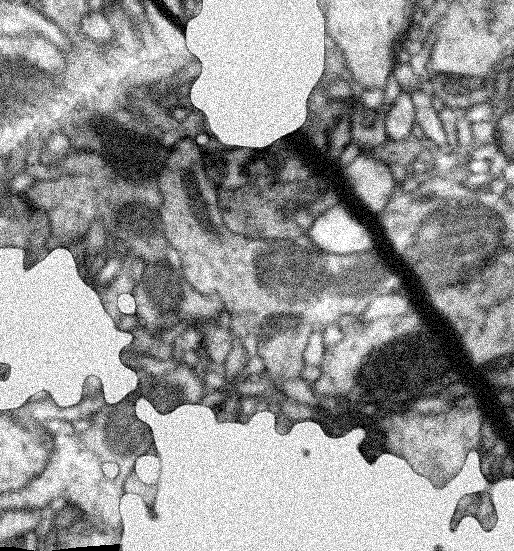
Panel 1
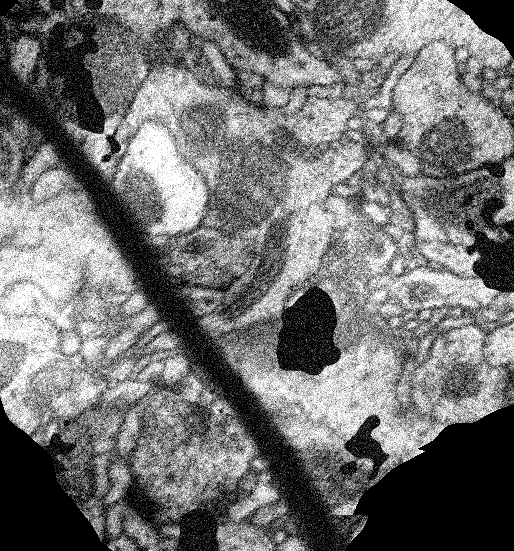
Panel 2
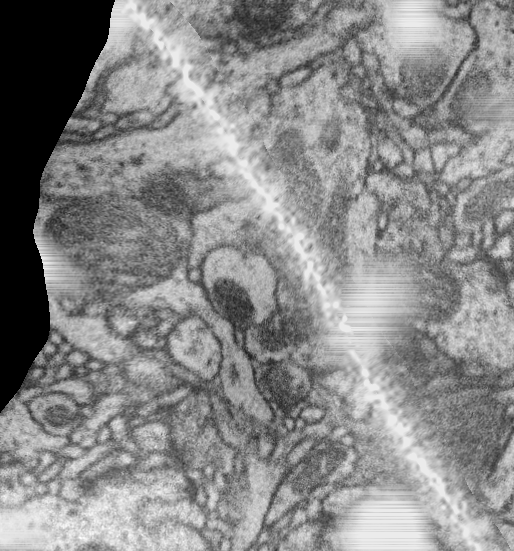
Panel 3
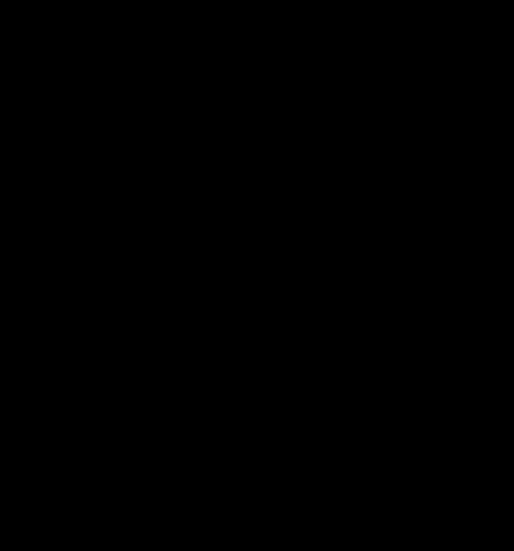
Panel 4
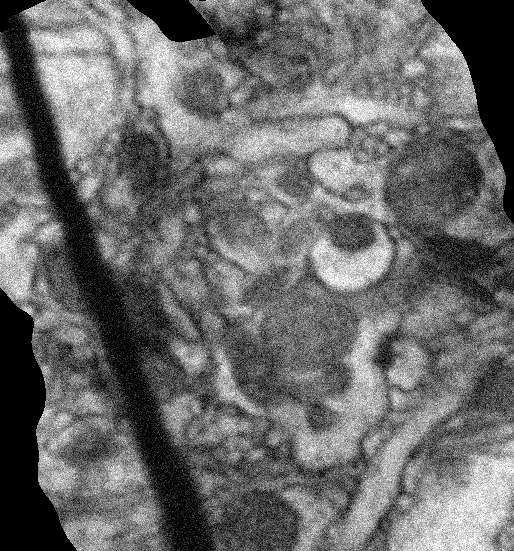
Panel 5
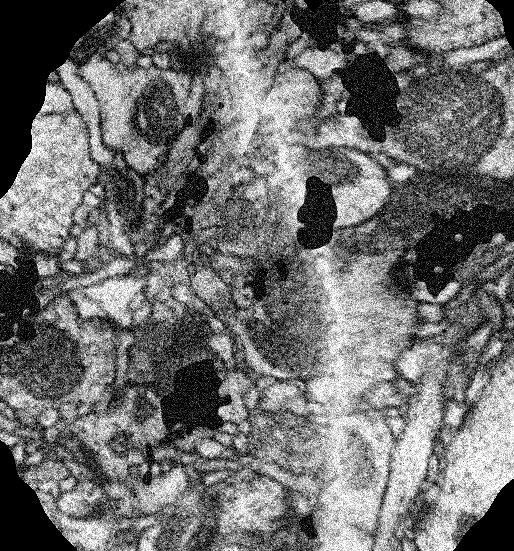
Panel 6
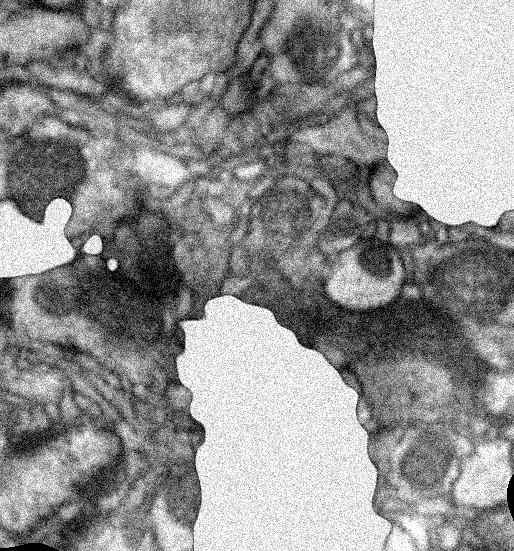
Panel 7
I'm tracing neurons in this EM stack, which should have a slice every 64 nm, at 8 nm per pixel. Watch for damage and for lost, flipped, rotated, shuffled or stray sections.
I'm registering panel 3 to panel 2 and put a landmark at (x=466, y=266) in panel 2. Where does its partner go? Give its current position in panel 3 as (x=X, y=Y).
(x=491, y=163)

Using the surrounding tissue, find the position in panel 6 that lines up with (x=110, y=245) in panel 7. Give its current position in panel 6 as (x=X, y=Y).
(x=136, y=373)

